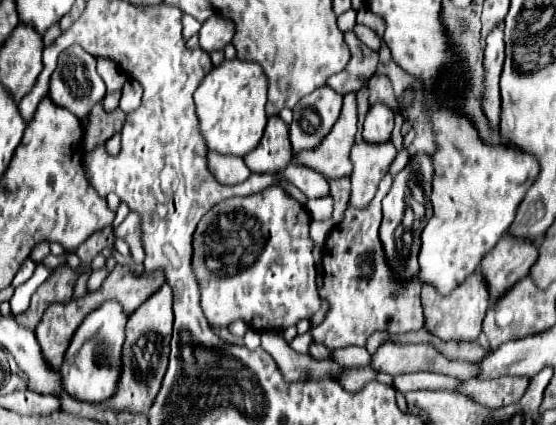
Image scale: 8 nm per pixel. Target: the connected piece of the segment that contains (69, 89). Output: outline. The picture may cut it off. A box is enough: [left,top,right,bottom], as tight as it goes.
[49,46,105,120]

